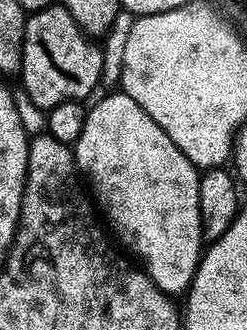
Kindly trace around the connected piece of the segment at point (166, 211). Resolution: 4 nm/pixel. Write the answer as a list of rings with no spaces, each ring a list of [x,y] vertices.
[[[118,89],[106,94],[103,99],[95,98],[89,104],[84,129],[72,144],[74,166],[78,168],[81,178],[90,182],[94,190],[93,202],[102,206],[112,235],[114,230],[113,238],[118,238],[131,251],[129,254],[137,260],[141,270],[164,294],[185,296],[204,250],[199,168],[194,167],[192,161],[180,153],[180,149],[176,149],[172,137],[168,137],[168,133],[164,133],[164,129],[160,129],[160,125],[156,125],[156,121],[152,121],[152,117],[148,117],[148,113],[144,113],[144,109],[140,109],[140,105],[136,105],[136,101],[132,101],[125,91]]]

